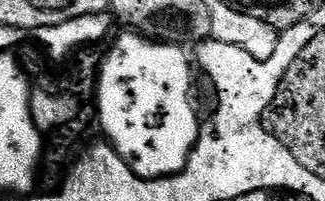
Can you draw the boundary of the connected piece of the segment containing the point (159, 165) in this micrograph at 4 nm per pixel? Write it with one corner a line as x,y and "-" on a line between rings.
124,38
106,66
102,86
106,128
118,140
115,149
122,150
128,158
132,158
130,162
134,164
134,170
138,170
144,179
160,179
180,172
188,164
189,154
199,140
200,126
190,98
192,62
185,52
183,47
175,44

